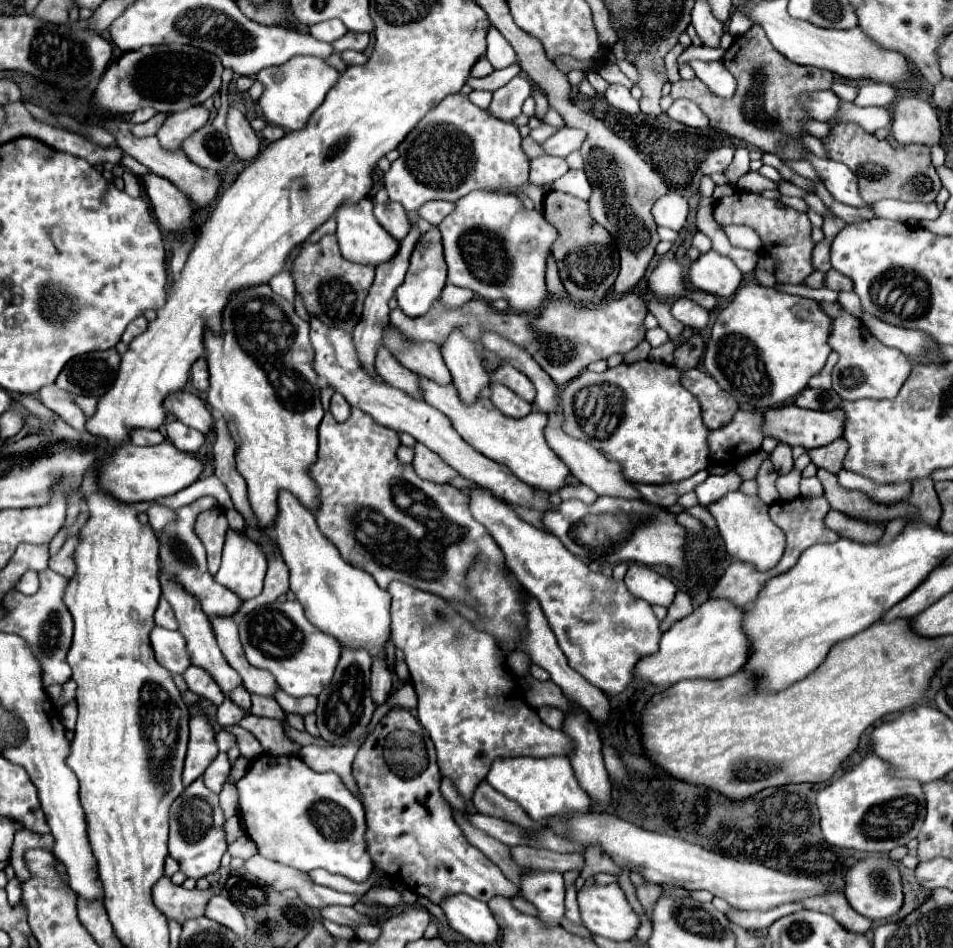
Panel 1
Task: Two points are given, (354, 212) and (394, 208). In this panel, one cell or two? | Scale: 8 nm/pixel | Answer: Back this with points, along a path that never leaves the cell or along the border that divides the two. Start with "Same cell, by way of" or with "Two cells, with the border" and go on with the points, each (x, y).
Two cells, with the border (374, 204), (375, 219), (377, 219), (381, 227), (389, 235), (392, 235), (399, 241)

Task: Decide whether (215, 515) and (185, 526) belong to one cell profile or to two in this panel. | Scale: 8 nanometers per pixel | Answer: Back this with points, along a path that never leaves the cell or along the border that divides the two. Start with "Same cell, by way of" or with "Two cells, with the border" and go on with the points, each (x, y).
Two cells, with the border (214, 576), (209, 573), (206, 549), (199, 536), (195, 533), (195, 523), (197, 517), (203, 511), (208, 511), (218, 506)

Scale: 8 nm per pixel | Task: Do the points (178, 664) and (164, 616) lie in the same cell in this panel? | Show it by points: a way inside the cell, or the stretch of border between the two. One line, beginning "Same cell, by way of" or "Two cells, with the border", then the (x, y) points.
Two cells, with the border (156, 624), (159, 627), (164, 627), (168, 630), (179, 630)

